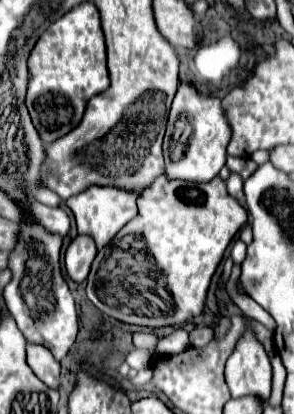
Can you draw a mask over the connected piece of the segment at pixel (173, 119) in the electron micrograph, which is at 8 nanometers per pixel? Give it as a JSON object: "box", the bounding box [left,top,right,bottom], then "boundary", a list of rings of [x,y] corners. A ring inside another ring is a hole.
{"box":[163,80,231,182],"boundary":[[[187,80],[181,82],[171,104],[167,134],[163,140],[165,174],[169,178],[179,178],[179,180],[209,182],[219,174],[219,170],[227,160],[229,140],[231,140],[231,128],[221,98],[205,96],[195,88],[195,84]]]}

